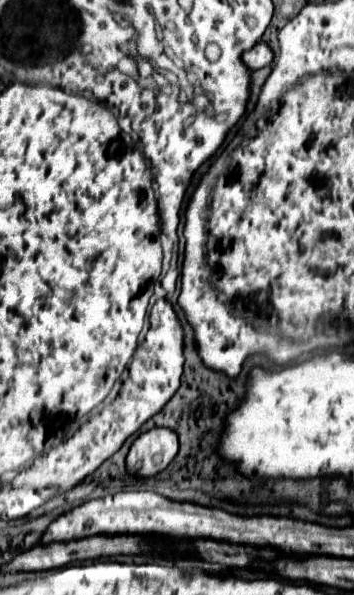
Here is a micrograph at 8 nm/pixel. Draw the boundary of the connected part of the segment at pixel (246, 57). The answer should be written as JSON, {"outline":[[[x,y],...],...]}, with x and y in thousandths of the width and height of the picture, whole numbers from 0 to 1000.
{"outline":[[[723,72],[706,86],[684,89],[684,106],[695,113],[706,113],[712,119],[723,119],[746,109],[763,109],[763,103],[768,103],[768,86],[751,72]]]}

